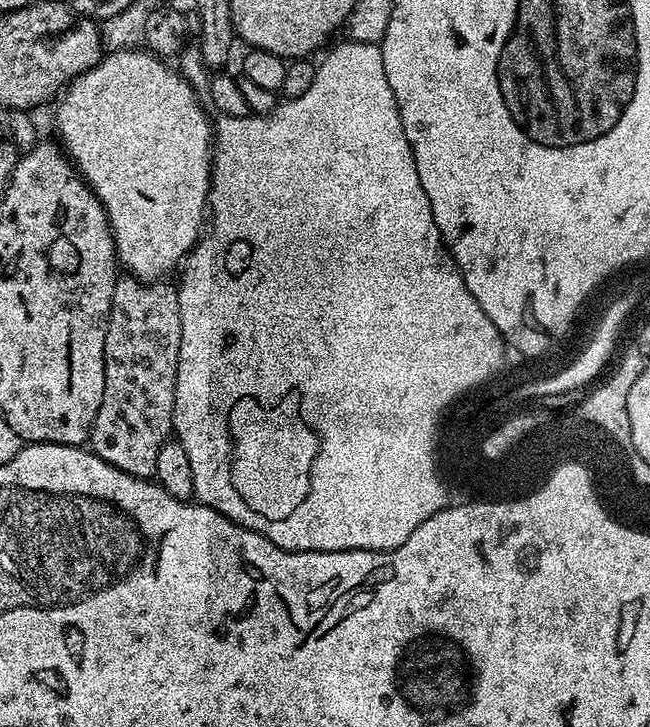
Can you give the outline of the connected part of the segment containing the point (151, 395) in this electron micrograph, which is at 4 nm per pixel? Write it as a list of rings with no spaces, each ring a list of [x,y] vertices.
[[[124,274],[117,279],[114,298],[112,299],[112,309],[108,319],[108,329],[106,330],[106,346],[104,347],[104,397],[102,406],[98,406],[98,414],[92,423],[92,435],[90,437],[91,451],[96,453],[98,458],[102,458],[110,466],[122,470],[131,476],[137,476],[143,480],[155,477],[158,466],[158,450],[173,435],[172,415],[174,414],[174,394],[176,393],[176,375],[178,374],[178,358],[180,357],[180,347],[182,346],[182,314],[178,306],[178,291],[172,288],[168,282],[145,282],[136,279],[131,274]]]

